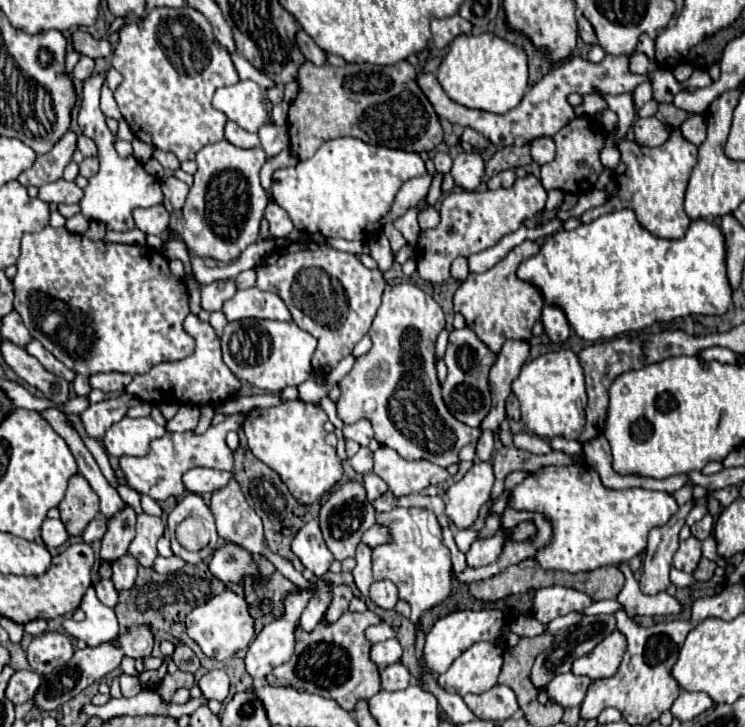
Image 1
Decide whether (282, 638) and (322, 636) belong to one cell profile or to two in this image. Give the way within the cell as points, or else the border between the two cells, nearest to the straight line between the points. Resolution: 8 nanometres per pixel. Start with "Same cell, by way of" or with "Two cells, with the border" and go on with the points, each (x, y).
Two cells, with the border (266, 678), (272, 670), (276, 669), (276, 666), (285, 664), (292, 657), (295, 650), (294, 630), (299, 625)

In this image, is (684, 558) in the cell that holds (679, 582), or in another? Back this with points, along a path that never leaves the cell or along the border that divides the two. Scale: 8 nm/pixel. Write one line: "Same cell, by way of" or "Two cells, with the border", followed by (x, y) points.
Two cells, with the border (672, 566), (674, 566), (674, 568), (677, 568), (682, 572), (692, 574)

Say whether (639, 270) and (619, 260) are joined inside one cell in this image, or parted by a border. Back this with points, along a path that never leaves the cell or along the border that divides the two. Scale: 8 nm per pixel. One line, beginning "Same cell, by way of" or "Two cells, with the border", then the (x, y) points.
Same cell, by way of (628, 265)

